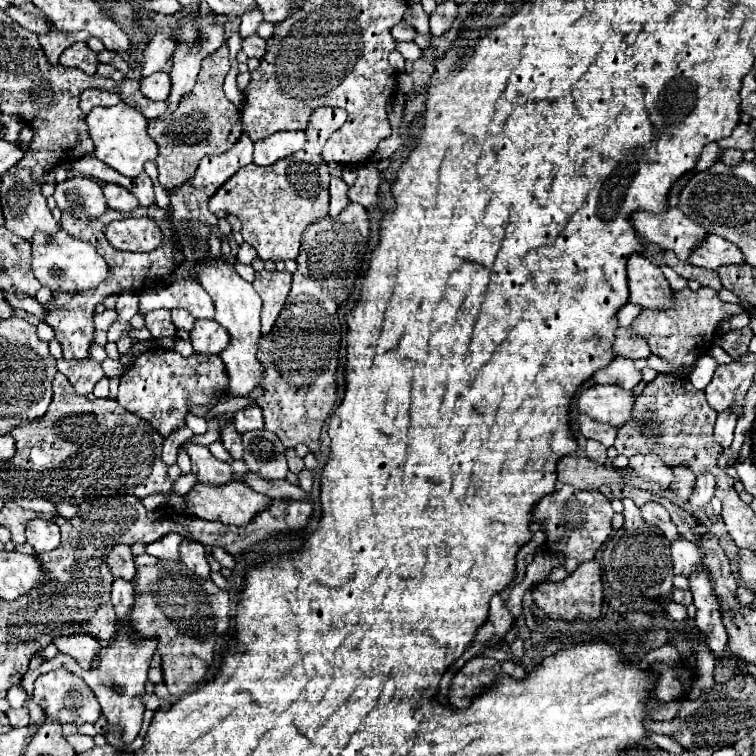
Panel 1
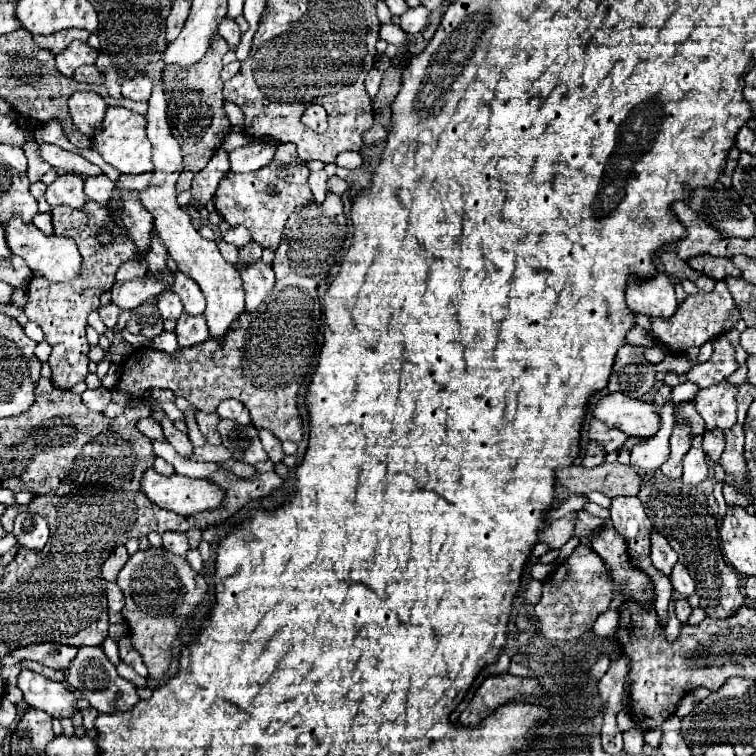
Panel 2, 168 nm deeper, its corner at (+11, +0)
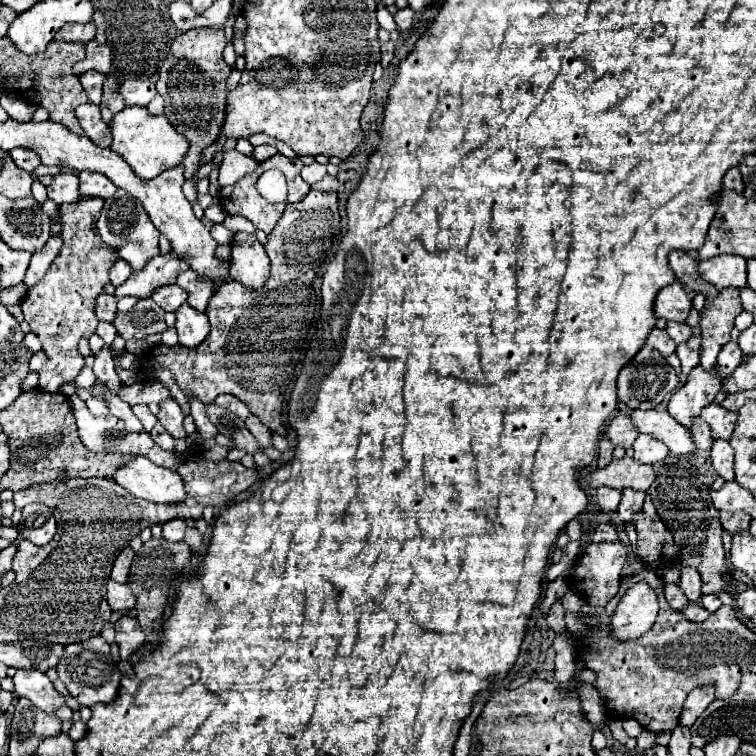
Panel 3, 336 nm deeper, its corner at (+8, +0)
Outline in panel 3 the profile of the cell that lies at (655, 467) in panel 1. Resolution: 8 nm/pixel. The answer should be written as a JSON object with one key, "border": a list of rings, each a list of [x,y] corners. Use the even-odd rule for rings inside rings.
{"border":[[[638,434],[634,442],[634,460],[640,460],[644,464],[654,464],[668,456],[668,448],[664,448],[662,442],[648,434]]]}

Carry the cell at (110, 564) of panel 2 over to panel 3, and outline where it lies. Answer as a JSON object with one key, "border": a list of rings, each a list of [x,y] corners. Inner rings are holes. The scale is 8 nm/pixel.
{"border":[[[126,546],[120,556],[116,558],[114,562],[114,568],[112,568],[112,580],[116,582],[126,582],[128,580],[128,572],[130,572],[130,562],[132,562],[132,556],[134,556],[134,550],[130,546]]]}

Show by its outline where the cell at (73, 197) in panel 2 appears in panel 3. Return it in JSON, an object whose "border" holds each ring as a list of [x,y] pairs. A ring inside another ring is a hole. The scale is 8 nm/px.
{"border":[[[62,172],[54,176],[52,184],[46,188],[48,198],[56,204],[72,204],[78,202],[78,176],[70,172]]]}

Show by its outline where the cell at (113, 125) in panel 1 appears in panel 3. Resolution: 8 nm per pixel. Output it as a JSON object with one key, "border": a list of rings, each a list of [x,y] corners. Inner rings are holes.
{"border":[[[126,106],[122,112],[118,112],[112,120],[112,150],[118,152],[130,168],[140,176],[140,178],[154,178],[160,172],[180,166],[184,162],[184,156],[188,152],[188,138],[184,138],[164,114],[154,116],[150,114],[144,106]]]}

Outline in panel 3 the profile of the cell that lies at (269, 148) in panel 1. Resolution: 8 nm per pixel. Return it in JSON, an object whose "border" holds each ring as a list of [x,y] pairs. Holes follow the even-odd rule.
{"border":[[[228,150],[224,152],[224,160],[220,164],[220,186],[230,186],[236,180],[240,180],[240,176],[252,172],[252,168],[256,168],[258,162],[240,154],[238,150]]]}

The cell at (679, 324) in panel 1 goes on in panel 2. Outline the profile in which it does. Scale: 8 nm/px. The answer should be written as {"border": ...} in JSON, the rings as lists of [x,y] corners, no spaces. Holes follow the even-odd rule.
{"border":[[[717,282],[713,292],[709,292],[709,294],[699,290],[695,296],[687,296],[685,302],[679,304],[677,312],[673,316],[669,316],[667,320],[665,318],[651,318],[651,334],[671,354],[685,354],[689,348],[701,346],[703,342],[733,330],[737,320],[739,320],[739,312],[737,312],[731,292],[727,290],[725,282]]]}

